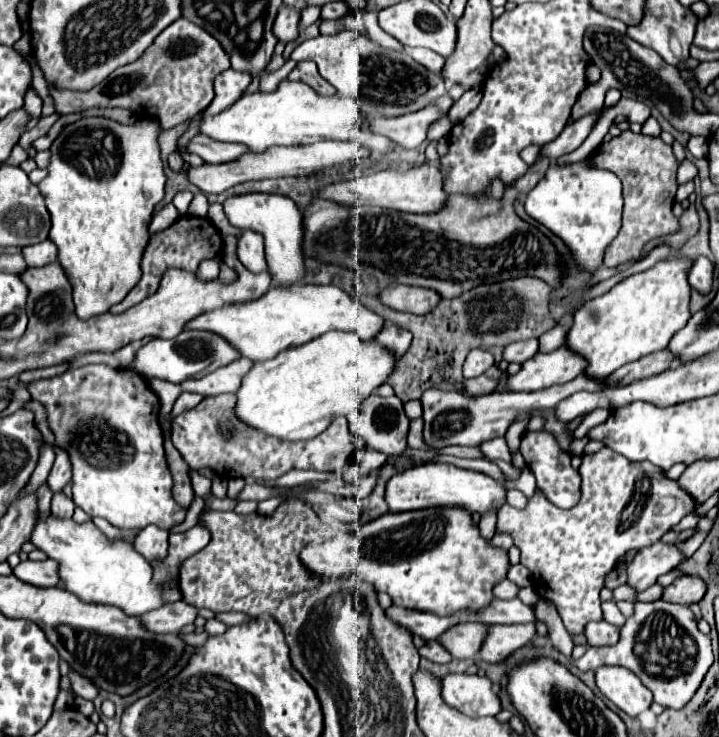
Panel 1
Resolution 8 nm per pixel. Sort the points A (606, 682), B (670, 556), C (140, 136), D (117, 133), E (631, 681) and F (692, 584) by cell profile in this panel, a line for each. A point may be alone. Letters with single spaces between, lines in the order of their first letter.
A E
B
C D
F

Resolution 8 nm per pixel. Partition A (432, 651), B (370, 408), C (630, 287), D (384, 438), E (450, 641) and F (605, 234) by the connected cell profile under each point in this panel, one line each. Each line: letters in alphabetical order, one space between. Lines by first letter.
A
B D
C
E
F

